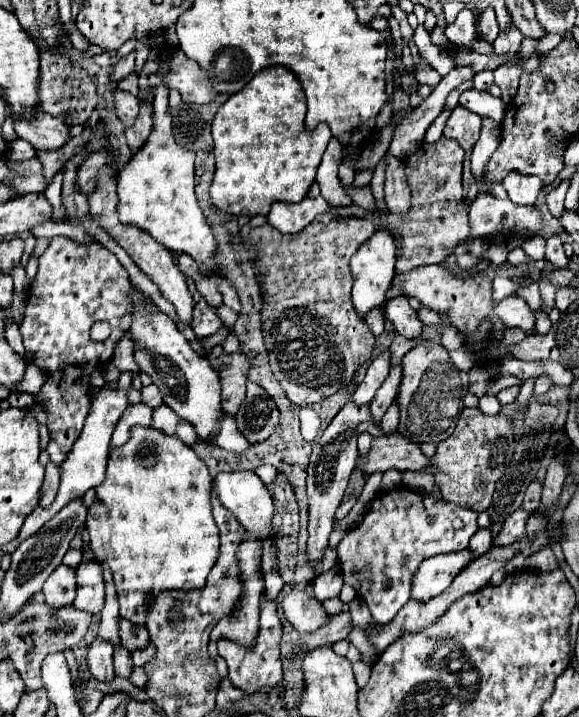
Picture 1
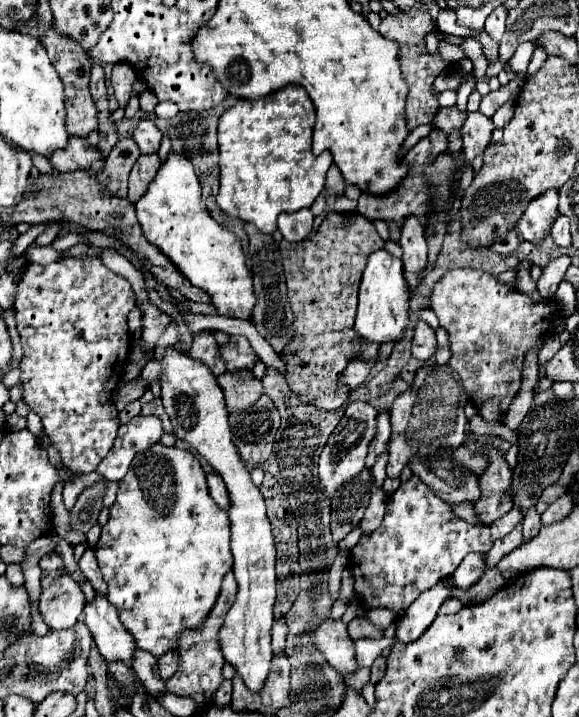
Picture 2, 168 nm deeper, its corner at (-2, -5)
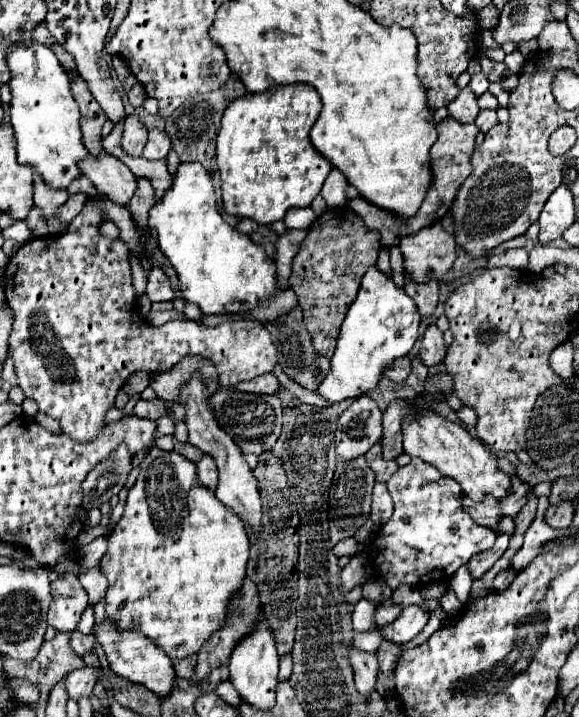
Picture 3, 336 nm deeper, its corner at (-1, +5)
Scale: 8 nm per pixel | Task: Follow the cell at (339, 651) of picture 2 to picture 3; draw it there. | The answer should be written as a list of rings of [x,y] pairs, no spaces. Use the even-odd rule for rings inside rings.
[[[352,648],[350,650],[350,662],[354,668],[358,692],[364,696],[364,700],[370,700],[370,694],[376,690],[376,676],[378,676],[376,654]]]

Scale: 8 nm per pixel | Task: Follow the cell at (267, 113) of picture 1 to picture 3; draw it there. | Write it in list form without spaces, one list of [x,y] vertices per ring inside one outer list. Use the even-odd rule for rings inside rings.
[[[306,84],[272,86],[262,94],[246,94],[228,104],[216,138],[222,206],[228,214],[272,224],[282,220],[290,208],[312,204],[332,170],[308,138],[320,108],[318,92]]]

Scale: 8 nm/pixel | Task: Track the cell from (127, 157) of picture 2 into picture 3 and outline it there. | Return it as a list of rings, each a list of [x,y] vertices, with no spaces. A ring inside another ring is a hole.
[[[128,116],[124,122],[124,134],[122,134],[122,148],[130,156],[140,156],[144,146],[148,142],[148,130],[136,116]]]

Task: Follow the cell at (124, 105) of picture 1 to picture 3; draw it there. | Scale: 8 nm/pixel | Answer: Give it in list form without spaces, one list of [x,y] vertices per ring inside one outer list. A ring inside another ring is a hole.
[[[150,130],[150,138],[148,138],[148,144],[146,144],[142,156],[148,160],[166,160],[170,148],[172,148],[172,142],[166,132]]]

